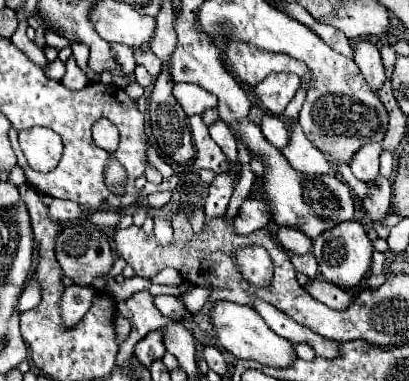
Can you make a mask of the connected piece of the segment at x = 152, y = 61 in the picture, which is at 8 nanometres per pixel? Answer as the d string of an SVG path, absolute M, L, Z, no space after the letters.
M132 47L132 51L134 51L136 63L138 65L144 65L152 77L156 77L160 73L160 59L150 49L148 51L142 51L140 47Z

